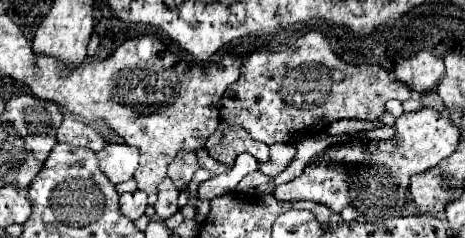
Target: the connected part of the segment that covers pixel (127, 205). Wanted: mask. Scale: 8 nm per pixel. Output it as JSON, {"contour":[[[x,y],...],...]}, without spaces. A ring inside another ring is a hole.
{"contour":[[[140,190],[138,192],[122,194],[120,196],[120,208],[122,208],[122,214],[128,220],[136,222],[144,214],[144,210],[146,210],[146,194],[140,192]]]}

